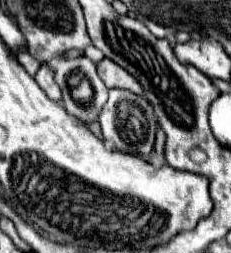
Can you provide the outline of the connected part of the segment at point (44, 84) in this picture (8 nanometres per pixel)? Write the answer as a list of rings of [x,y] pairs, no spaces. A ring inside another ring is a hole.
[[[41,64],[39,70],[37,70],[37,74],[35,74],[35,80],[45,90],[45,94],[49,98],[53,98],[55,102],[61,102],[61,90],[59,90],[59,86],[55,82],[55,74],[53,74],[53,68],[51,66]]]

